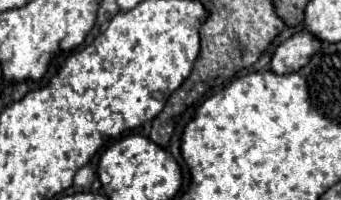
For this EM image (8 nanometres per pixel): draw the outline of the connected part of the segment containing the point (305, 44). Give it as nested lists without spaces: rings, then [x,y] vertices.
[[[307,31],[293,33],[289,39],[275,47],[271,55],[271,71],[275,71],[277,75],[299,71],[303,65],[307,65],[311,53],[315,53],[319,45],[321,43]]]

